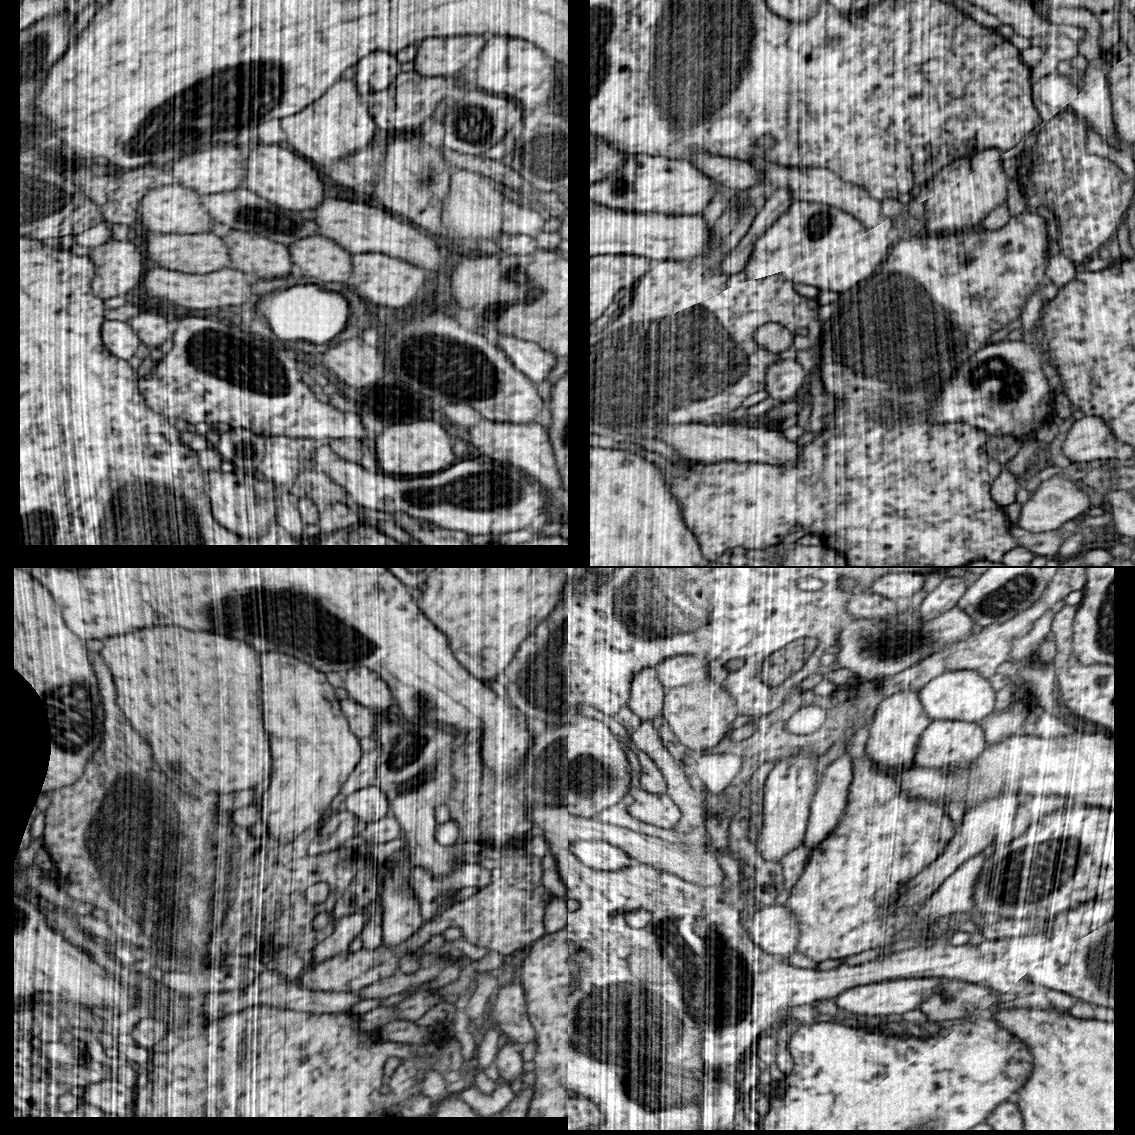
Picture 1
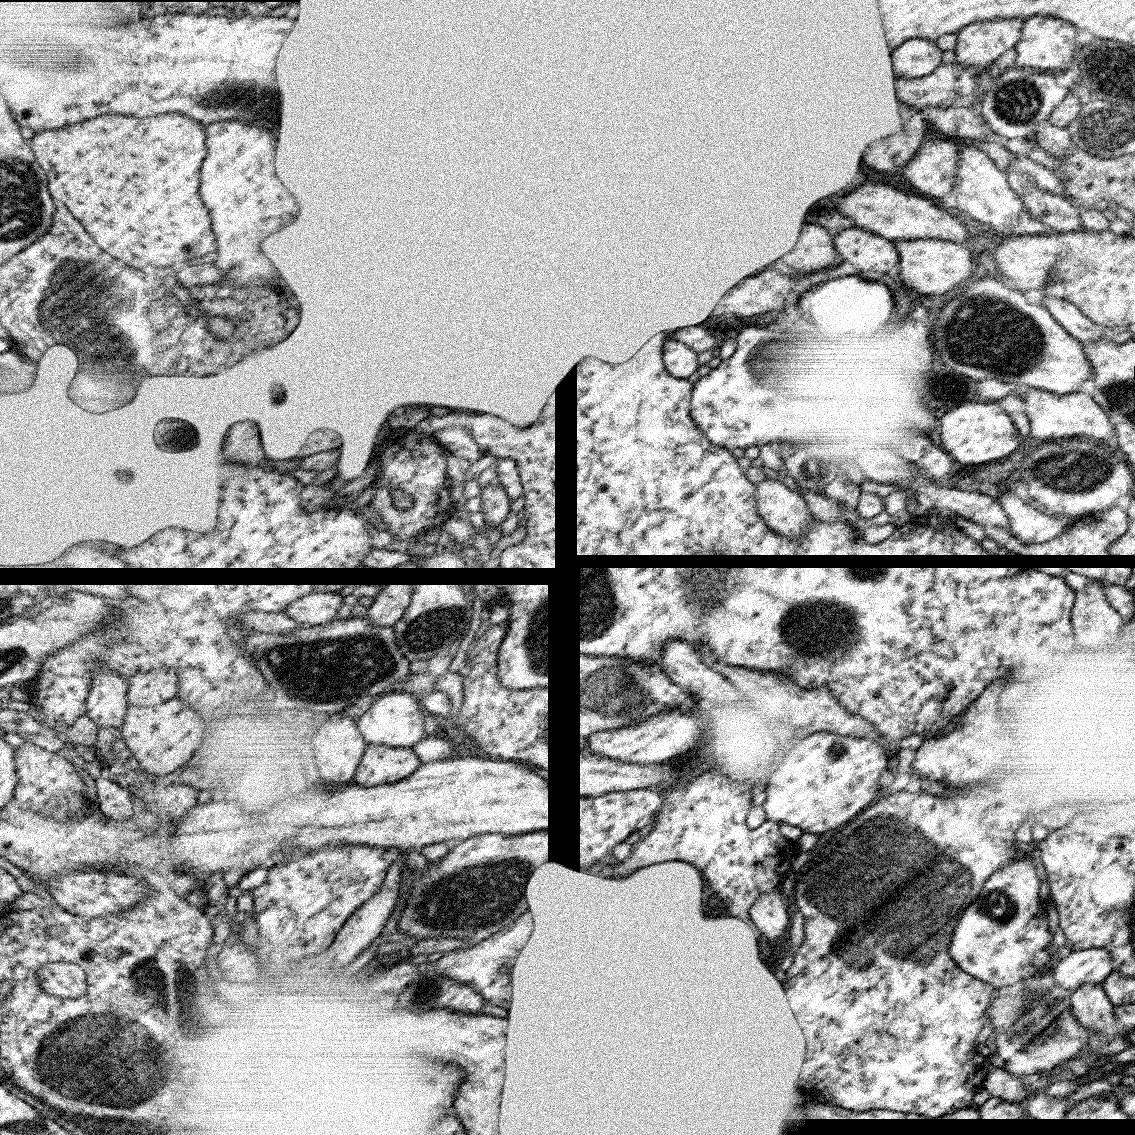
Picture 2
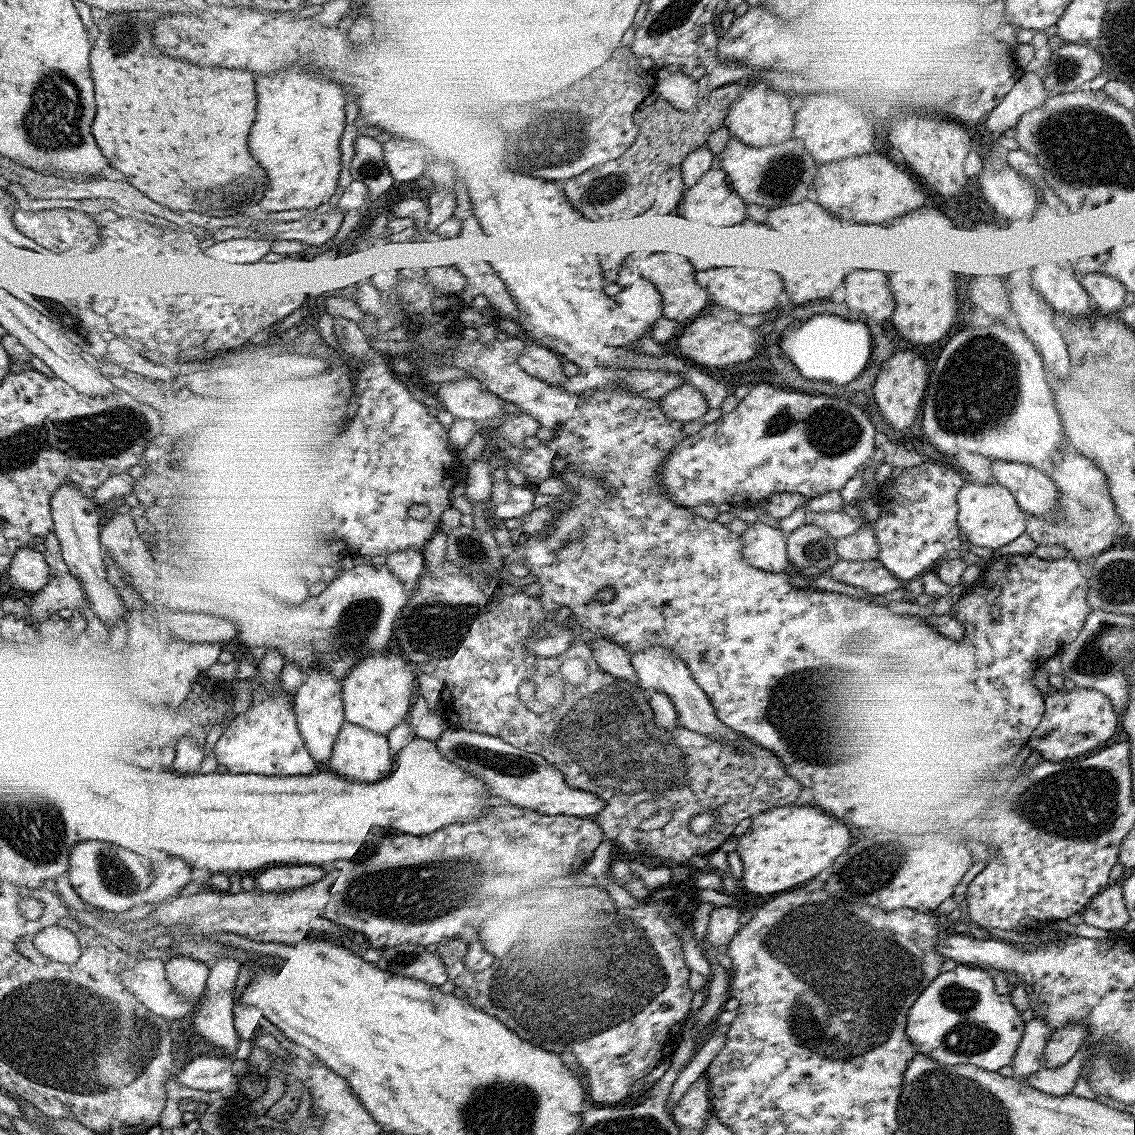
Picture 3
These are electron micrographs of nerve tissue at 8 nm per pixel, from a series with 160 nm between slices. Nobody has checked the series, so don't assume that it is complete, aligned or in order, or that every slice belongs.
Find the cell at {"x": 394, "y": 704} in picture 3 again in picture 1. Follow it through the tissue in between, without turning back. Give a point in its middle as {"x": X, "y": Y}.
{"x": 960, "y": 695}

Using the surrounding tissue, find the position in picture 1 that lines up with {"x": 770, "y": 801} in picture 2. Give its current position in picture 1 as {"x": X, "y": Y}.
{"x": 753, "y": 269}

